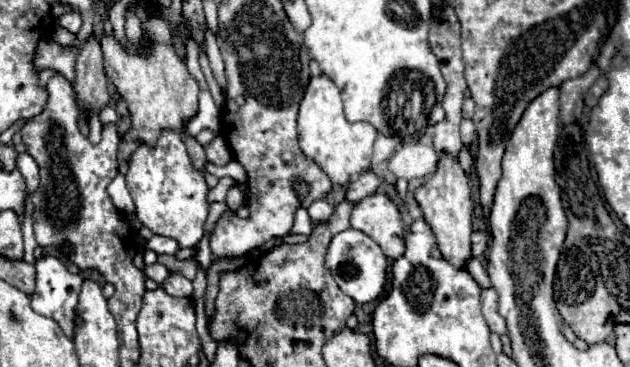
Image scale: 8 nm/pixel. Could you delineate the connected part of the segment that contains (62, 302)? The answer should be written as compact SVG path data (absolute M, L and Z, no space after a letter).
M41 256L35 262L37 288L31 294L31 306L35 312L53 318L61 330L73 336L73 318L79 288L83 278L67 270L67 266L55 256Z

